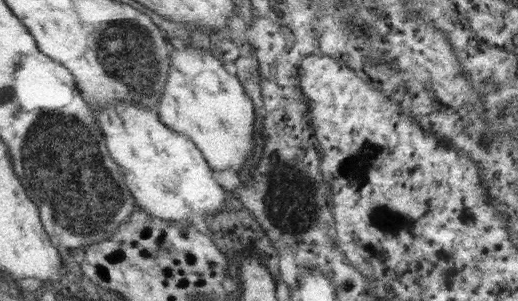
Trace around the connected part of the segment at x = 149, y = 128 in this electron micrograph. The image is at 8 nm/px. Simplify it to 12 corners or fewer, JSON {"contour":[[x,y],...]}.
{"contour":[[135,101],[95,107],[140,208],[218,216],[231,194],[190,136]]}

